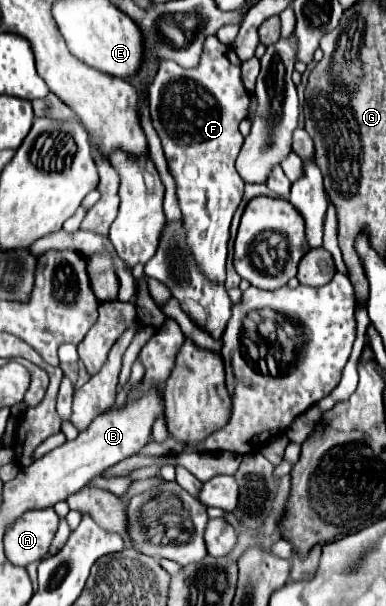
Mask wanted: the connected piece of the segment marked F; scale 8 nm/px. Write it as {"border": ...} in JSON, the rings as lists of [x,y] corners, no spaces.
{"border":[[[207,37],[205,41],[205,47],[203,47],[203,55],[201,55],[201,63],[199,67],[195,69],[183,69],[179,67],[175,61],[169,61],[169,59],[163,59],[161,65],[159,65],[159,71],[157,71],[157,77],[153,81],[153,85],[149,87],[149,103],[151,103],[151,119],[153,119],[153,127],[157,131],[157,135],[161,137],[161,143],[163,143],[163,151],[165,151],[165,157],[167,157],[167,163],[169,163],[169,171],[177,183],[177,197],[179,197],[179,205],[181,205],[181,211],[183,211],[183,225],[187,227],[187,247],[191,247],[191,253],[193,253],[193,259],[197,263],[197,267],[203,271],[203,277],[209,279],[211,283],[225,283],[225,259],[227,259],[227,241],[229,241],[229,225],[231,225],[231,217],[235,213],[235,209],[239,207],[241,203],[241,197],[243,197],[243,179],[239,177],[237,169],[235,169],[235,159],[241,151],[241,145],[243,145],[243,135],[239,133],[239,123],[249,115],[249,107],[251,107],[251,97],[241,81],[241,59],[237,57],[235,53],[235,63],[233,59],[229,59],[229,53],[231,49],[227,45],[223,45],[217,37]]]}

